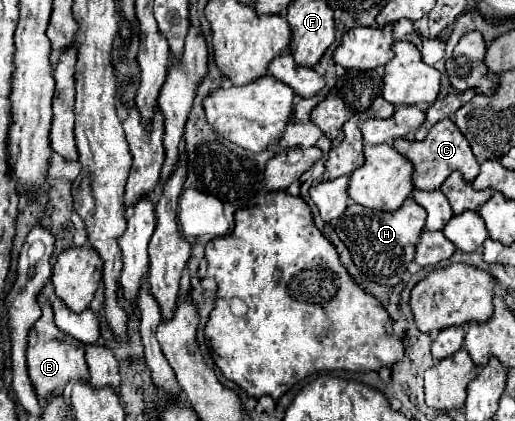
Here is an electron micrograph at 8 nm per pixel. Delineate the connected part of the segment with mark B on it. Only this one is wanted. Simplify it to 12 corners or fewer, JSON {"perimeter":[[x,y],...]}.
{"perimeter":[[51,303],[29,331],[29,379],[41,401],[89,381],[85,345],[61,333]]}

